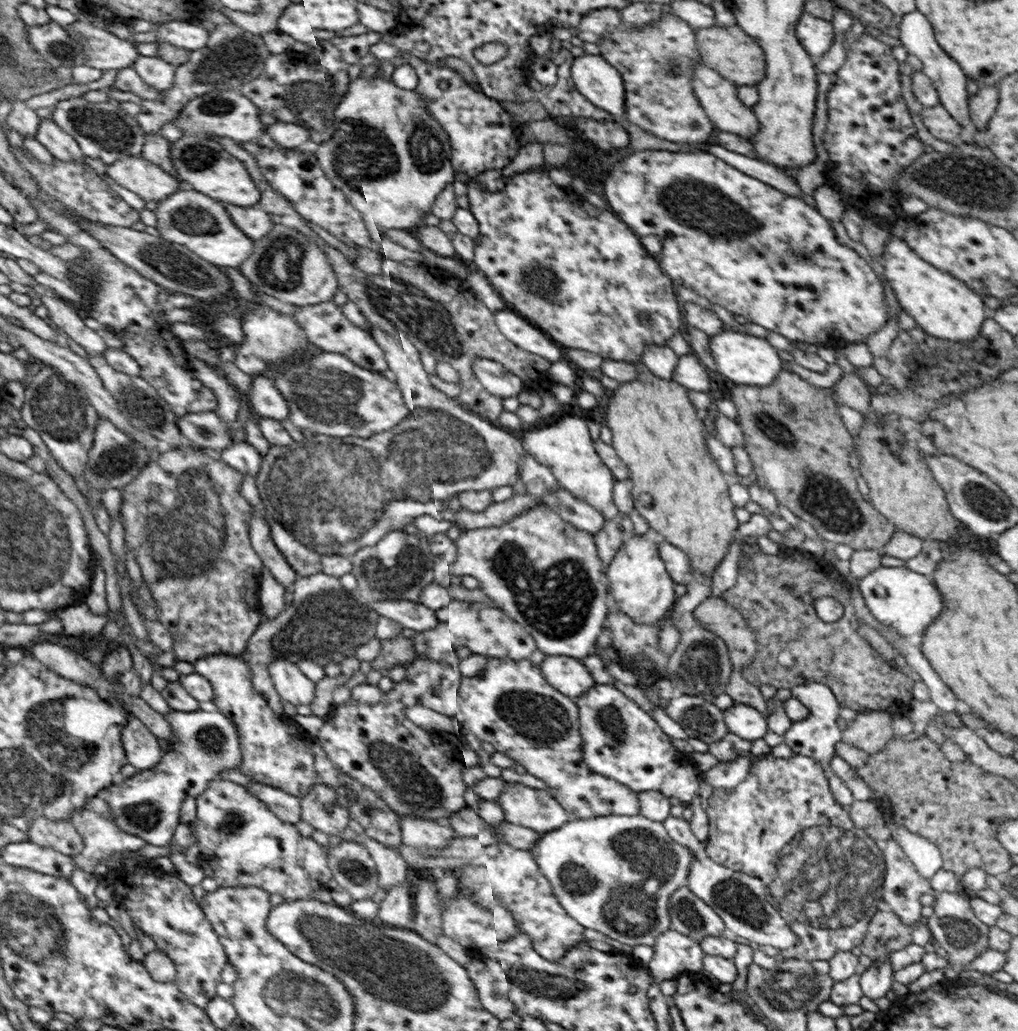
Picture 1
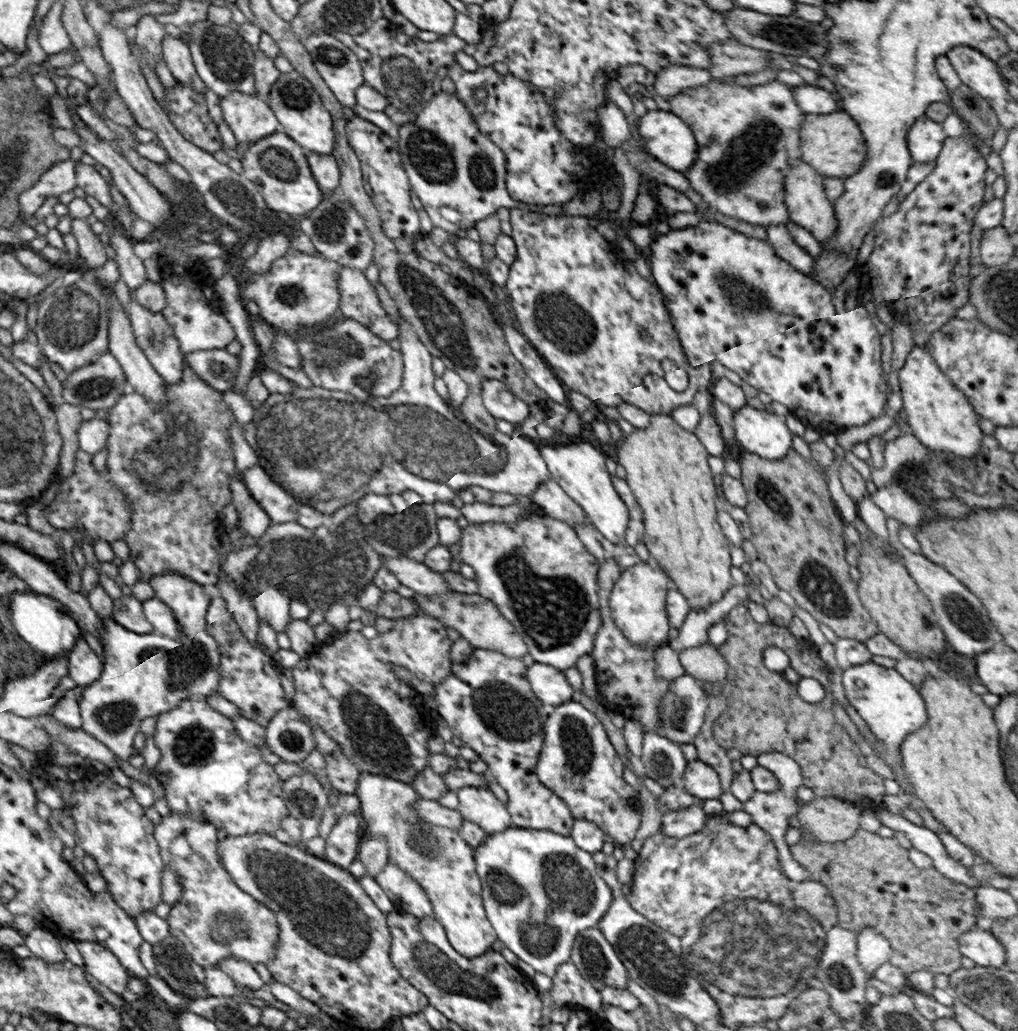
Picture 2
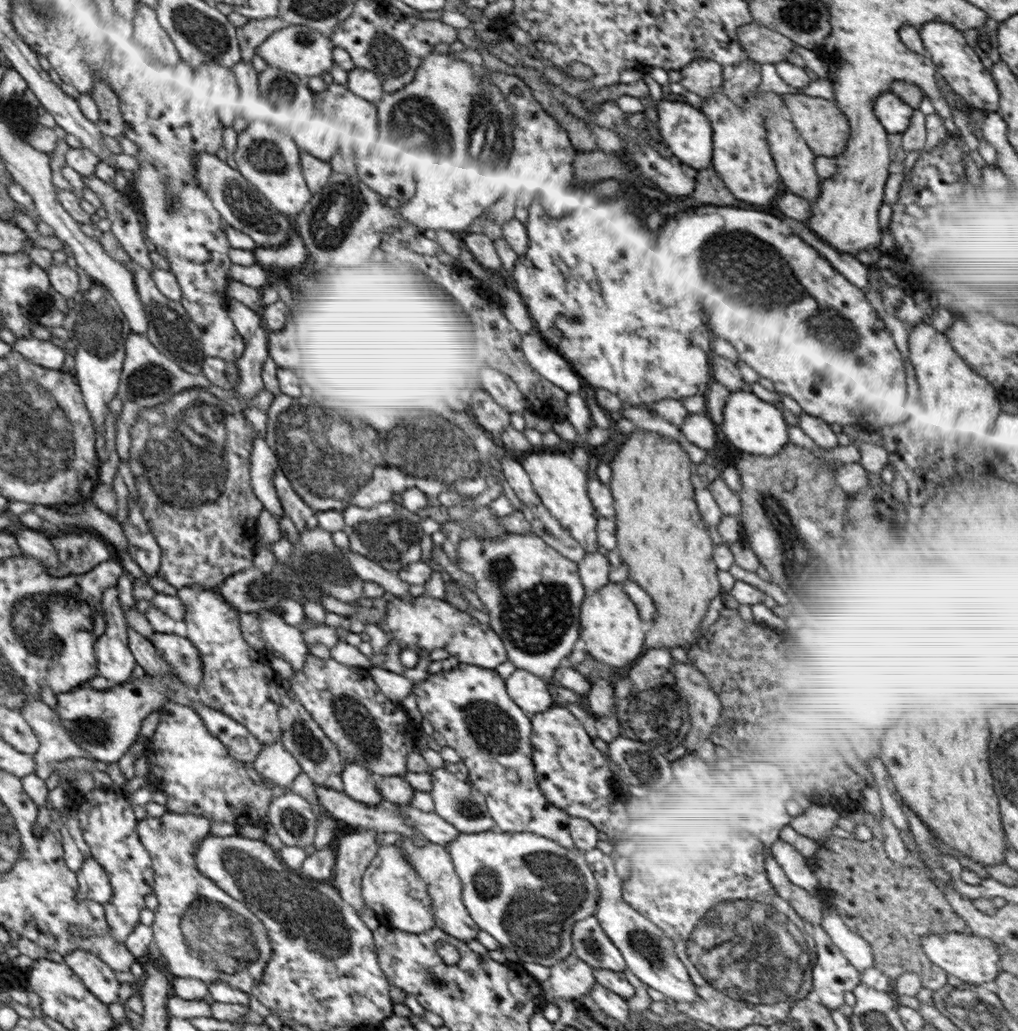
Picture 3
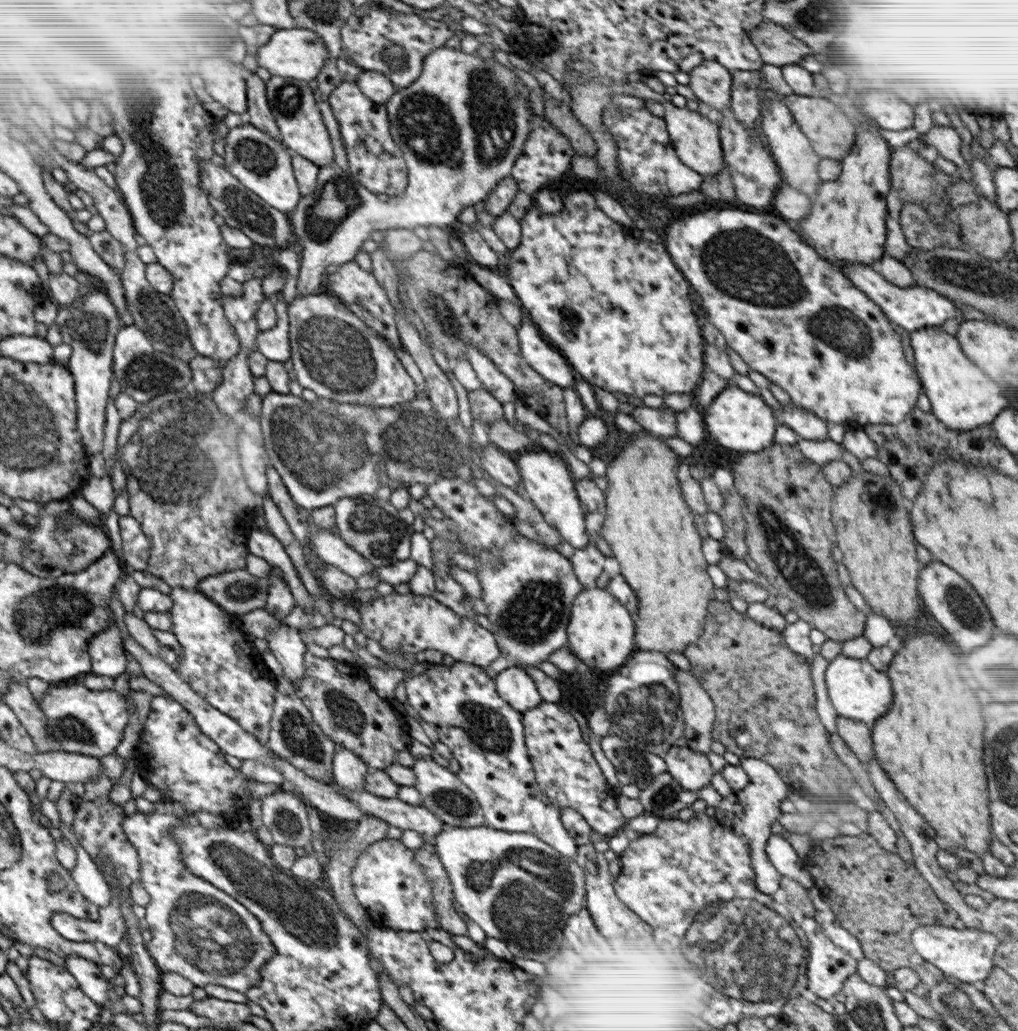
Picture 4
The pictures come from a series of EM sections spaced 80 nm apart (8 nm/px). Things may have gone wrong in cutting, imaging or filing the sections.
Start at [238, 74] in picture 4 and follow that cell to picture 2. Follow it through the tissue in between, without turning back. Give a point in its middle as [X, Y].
[252, 120]

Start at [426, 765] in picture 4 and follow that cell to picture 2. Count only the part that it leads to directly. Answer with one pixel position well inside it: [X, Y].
[480, 807]

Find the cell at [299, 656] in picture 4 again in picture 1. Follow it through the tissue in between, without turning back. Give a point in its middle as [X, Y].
[294, 688]

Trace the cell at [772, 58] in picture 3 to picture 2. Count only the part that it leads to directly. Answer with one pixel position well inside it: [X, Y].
[731, 58]

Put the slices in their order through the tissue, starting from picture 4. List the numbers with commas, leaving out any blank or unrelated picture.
4, 3, 1, 2

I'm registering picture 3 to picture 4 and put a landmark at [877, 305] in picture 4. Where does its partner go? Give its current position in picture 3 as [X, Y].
[871, 302]

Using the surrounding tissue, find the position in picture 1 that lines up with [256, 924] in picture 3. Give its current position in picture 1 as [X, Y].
[337, 983]

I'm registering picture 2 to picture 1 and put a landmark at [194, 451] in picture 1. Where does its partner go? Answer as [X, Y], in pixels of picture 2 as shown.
[187, 385]

